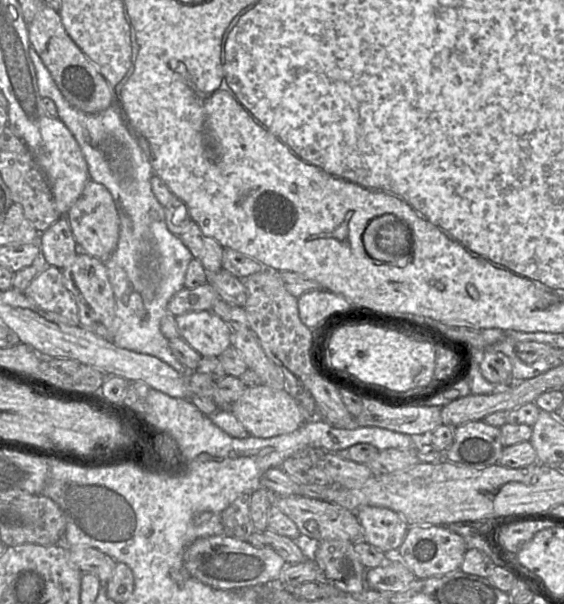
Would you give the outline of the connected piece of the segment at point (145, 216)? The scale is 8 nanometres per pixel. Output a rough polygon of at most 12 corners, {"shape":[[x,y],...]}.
{"shape":[[32,46],[41,97],[109,190],[111,341],[186,369],[160,330],[193,256],[166,226],[153,170],[115,105],[63,96]]}

